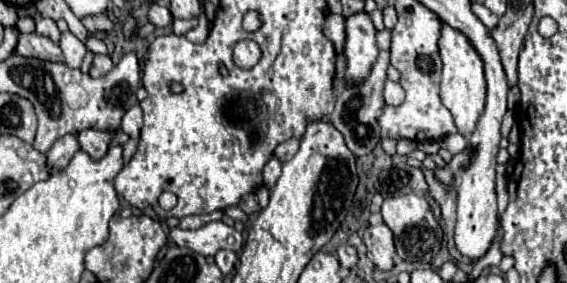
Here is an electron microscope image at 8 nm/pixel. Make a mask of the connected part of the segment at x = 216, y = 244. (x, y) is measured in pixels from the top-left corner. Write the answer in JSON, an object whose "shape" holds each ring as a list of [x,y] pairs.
{"shape":[[[212,221],[200,229],[184,231],[184,229],[170,229],[170,237],[178,247],[188,247],[204,257],[216,255],[220,249],[240,251],[242,235],[234,229],[224,225],[222,221]]]}

